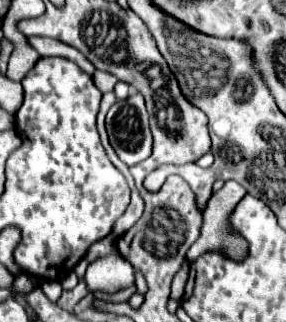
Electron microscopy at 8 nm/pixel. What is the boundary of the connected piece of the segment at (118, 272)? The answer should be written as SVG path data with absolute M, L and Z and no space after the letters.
M111 253L107 257L95 259L95 263L87 267L83 279L91 293L95 291L115 293L135 285L135 267L129 261L125 261L121 255Z

